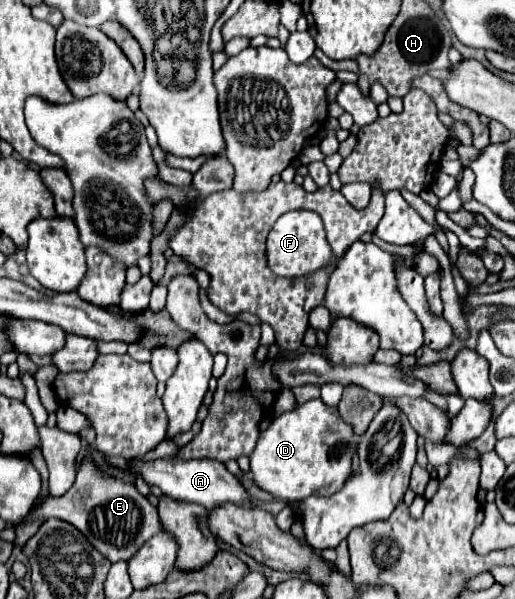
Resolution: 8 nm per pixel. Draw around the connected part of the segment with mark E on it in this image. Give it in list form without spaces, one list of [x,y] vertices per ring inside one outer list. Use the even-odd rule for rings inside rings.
[[[89,458],[81,464],[71,490],[59,498],[49,496],[35,510],[35,514],[39,518],[59,518],[63,522],[73,524],[87,536],[95,550],[99,550],[113,564],[119,560],[127,562],[129,558],[133,558],[133,554],[153,534],[161,530],[157,508],[145,496],[141,496],[133,484],[125,484],[115,478],[105,478]]]

